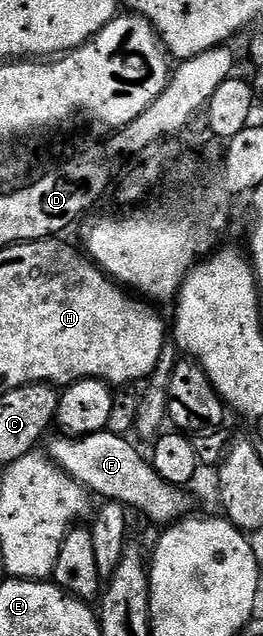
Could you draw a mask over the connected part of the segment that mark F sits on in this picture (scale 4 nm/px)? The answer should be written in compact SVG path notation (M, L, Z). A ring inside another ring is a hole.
M114 432L89 434L85 438L57 436L47 449L48 457L65 474L70 474L86 491L98 494L98 499L121 503L130 511L138 510L153 522L172 524L190 513L186 491L164 482L155 472L152 461L145 458L125 438Z

